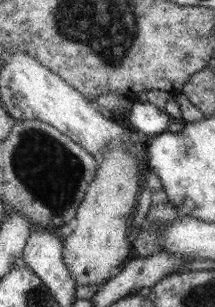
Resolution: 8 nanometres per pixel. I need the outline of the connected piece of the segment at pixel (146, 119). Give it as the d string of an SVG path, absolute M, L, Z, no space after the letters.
M137 100L130 104L124 120L130 127L140 130L143 134L161 134L168 130L172 117L152 103Z

